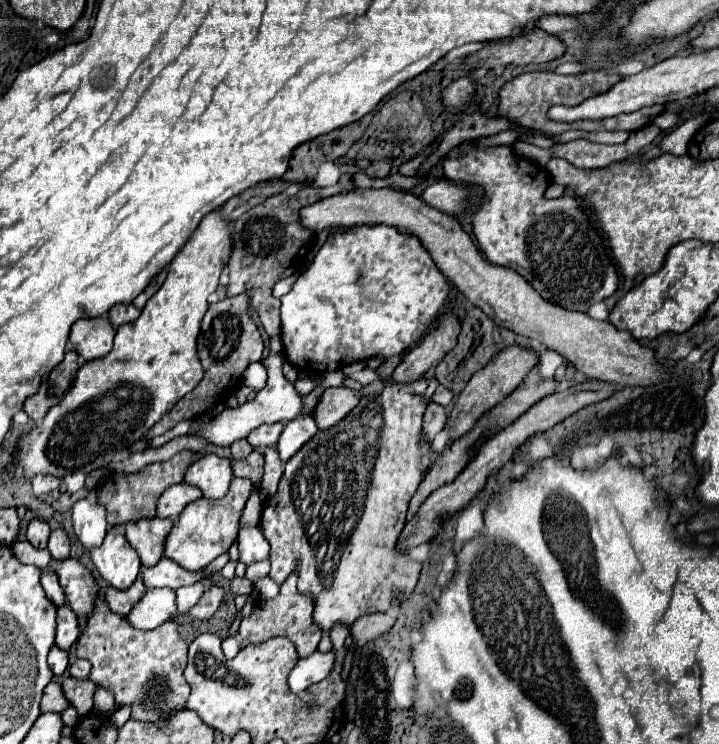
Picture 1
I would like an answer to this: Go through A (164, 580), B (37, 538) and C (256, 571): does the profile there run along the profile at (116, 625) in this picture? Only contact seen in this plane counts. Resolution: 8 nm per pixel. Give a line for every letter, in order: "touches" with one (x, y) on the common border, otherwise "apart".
A: apart
B: apart
C: apart

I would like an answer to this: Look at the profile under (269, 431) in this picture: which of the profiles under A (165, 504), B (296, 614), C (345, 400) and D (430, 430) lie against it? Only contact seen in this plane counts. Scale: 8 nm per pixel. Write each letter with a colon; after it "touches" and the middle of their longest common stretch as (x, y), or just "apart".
A: apart
B: apart
C: apart
D: apart

